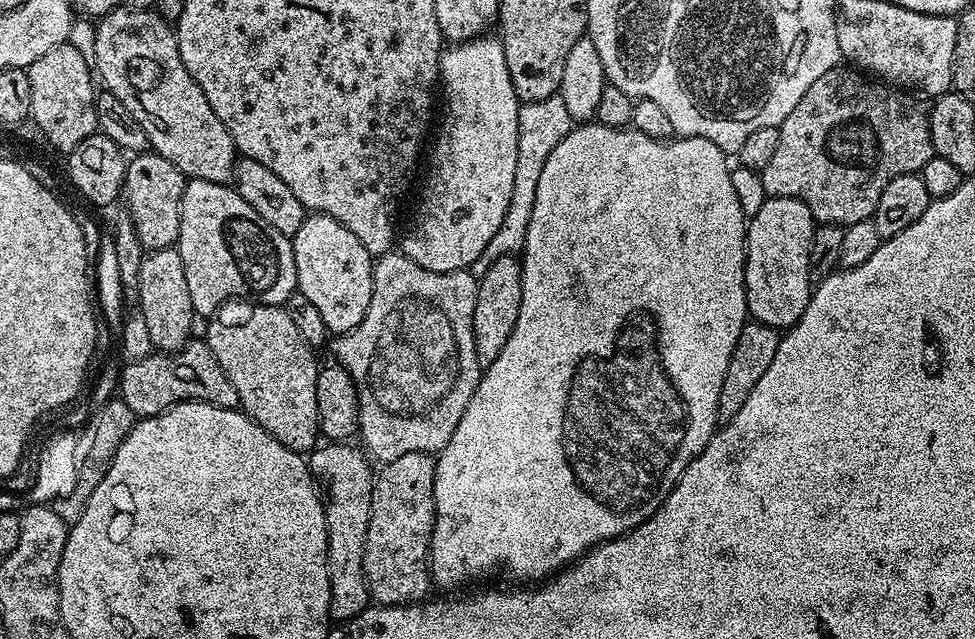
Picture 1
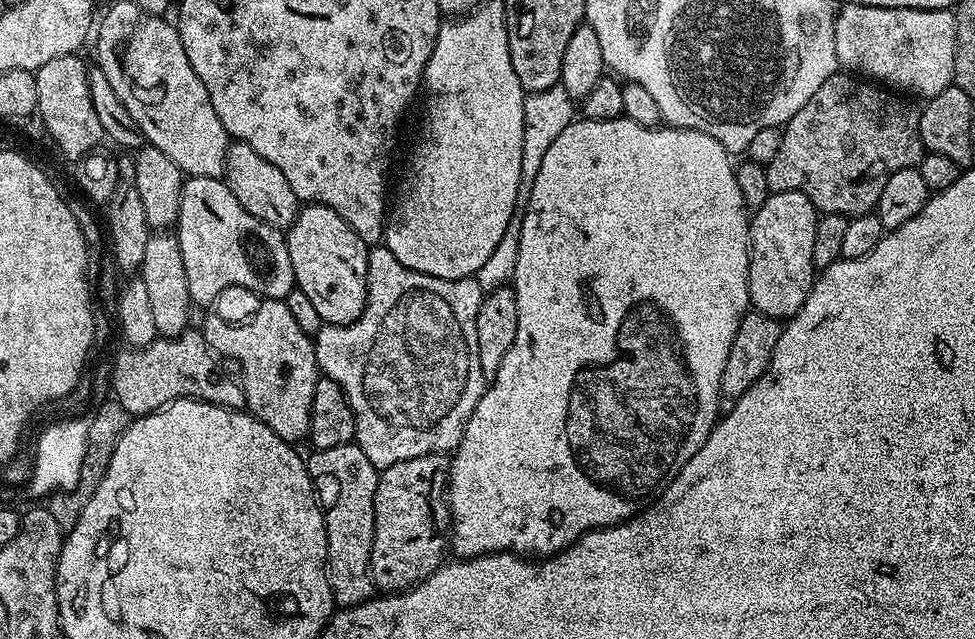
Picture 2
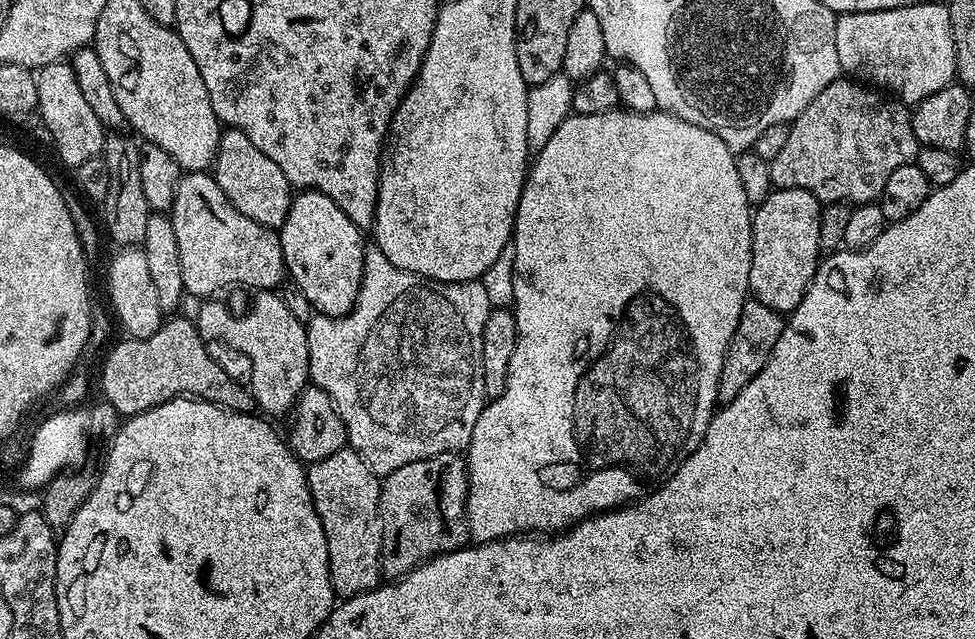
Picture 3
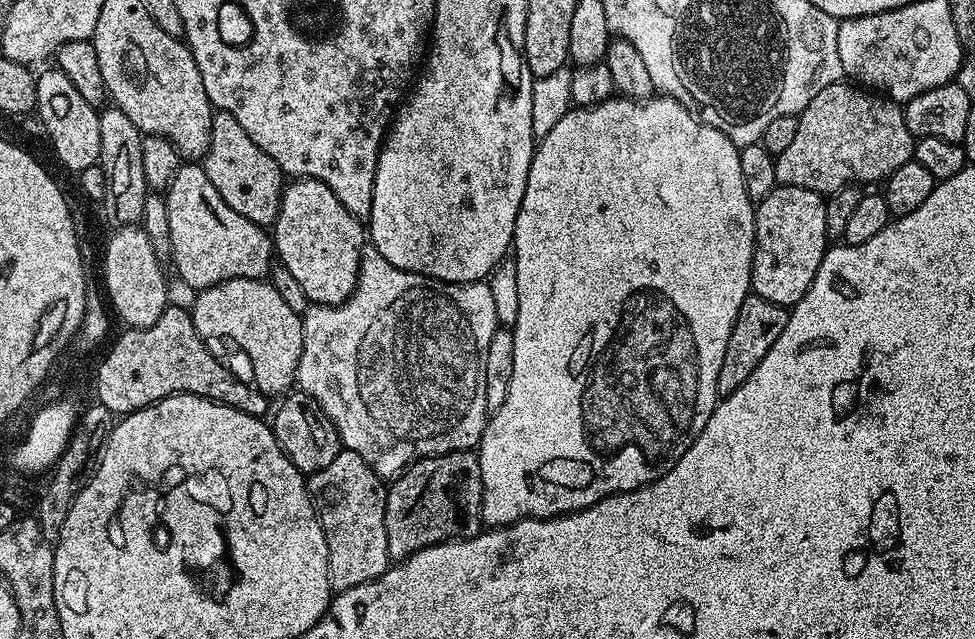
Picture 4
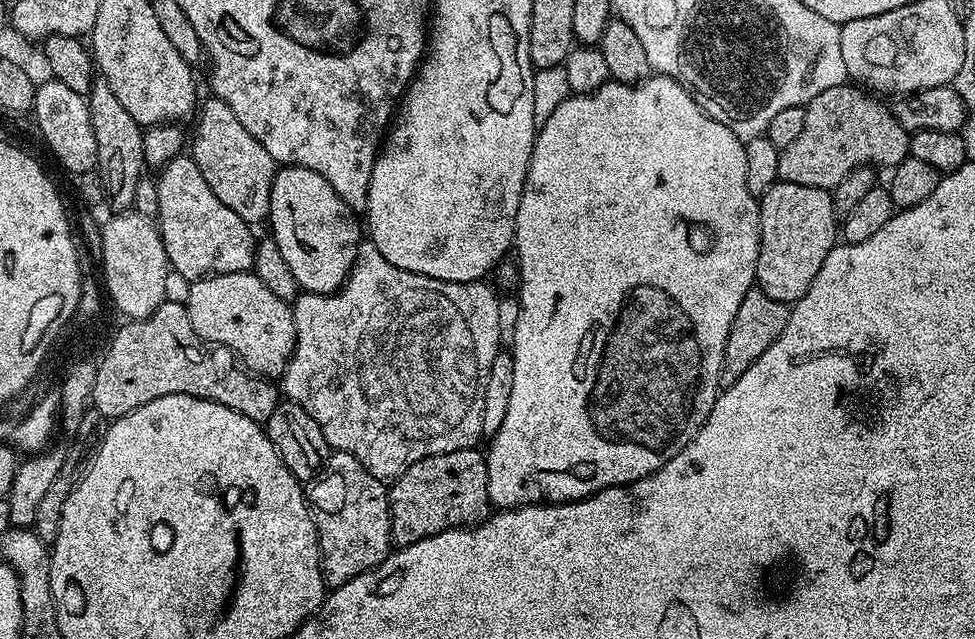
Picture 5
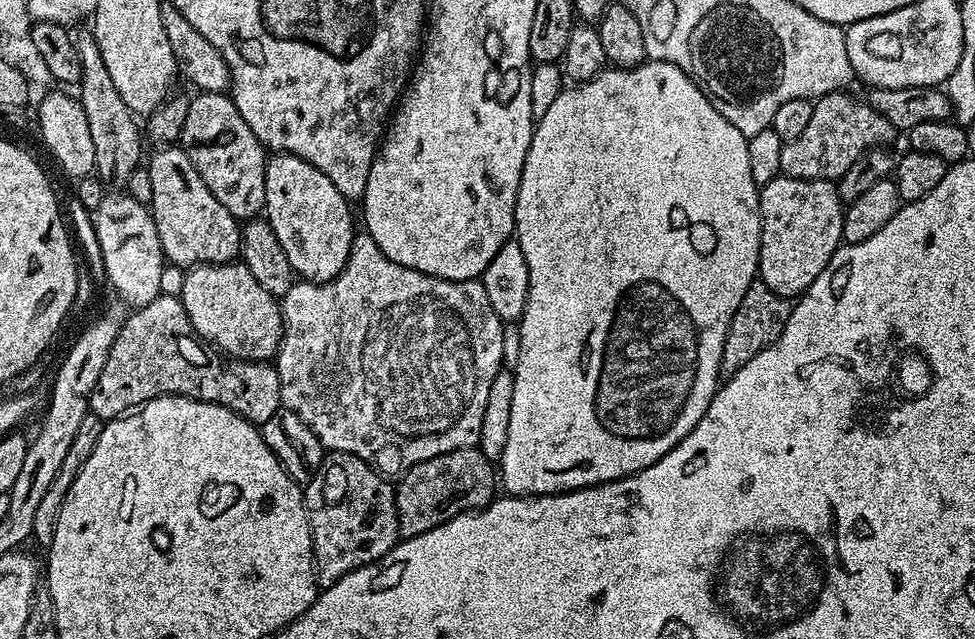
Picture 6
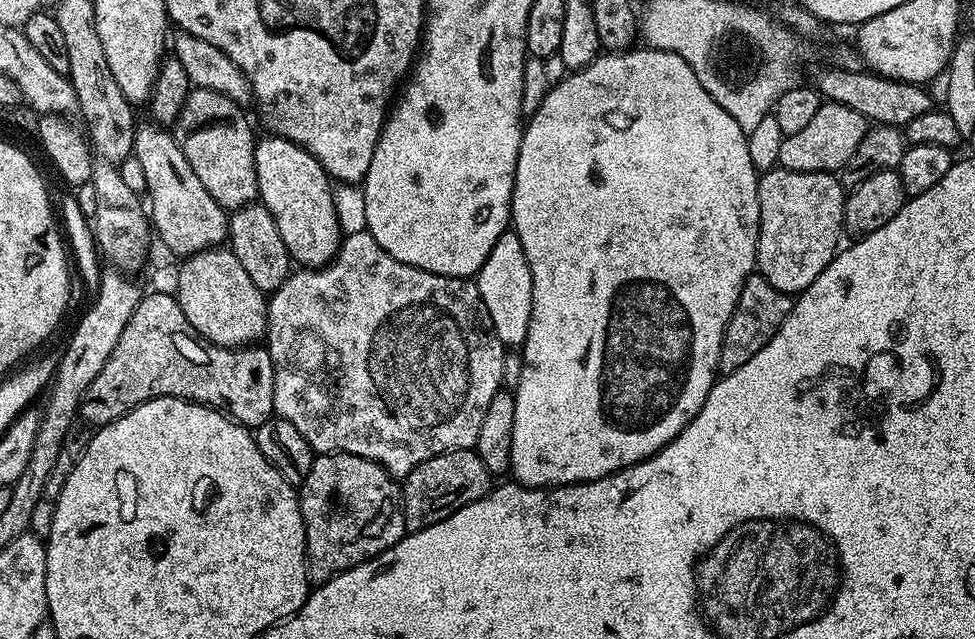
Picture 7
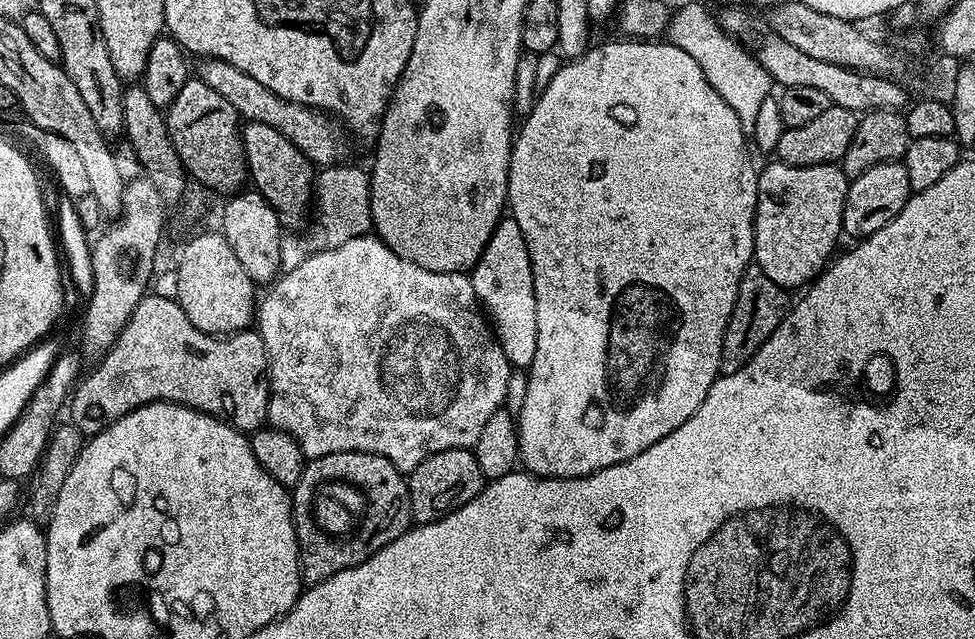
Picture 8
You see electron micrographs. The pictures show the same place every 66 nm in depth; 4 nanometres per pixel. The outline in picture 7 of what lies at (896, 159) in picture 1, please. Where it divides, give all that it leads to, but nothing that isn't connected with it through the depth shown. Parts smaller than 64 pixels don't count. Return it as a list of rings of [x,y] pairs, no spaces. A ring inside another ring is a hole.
[[[821,103],[818,114],[807,126],[798,130],[798,134],[785,136],[781,142],[779,167],[798,170],[799,172],[831,172],[839,173],[850,162],[870,129],[870,122],[858,110],[850,110],[850,106]]]

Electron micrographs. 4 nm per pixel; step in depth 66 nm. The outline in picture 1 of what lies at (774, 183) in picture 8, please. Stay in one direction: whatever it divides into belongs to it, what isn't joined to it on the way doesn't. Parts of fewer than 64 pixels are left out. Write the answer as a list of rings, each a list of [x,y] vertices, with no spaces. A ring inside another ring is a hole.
[[[785,196],[767,197],[758,214],[746,224],[744,237],[744,293],[749,317],[777,330],[795,326],[812,297],[810,252],[814,221],[806,202]]]

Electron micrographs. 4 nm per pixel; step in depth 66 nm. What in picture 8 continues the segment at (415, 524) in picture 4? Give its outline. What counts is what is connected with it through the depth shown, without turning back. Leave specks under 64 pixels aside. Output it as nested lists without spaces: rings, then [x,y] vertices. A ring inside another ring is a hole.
[[[466,448],[442,450],[426,458],[410,473],[407,482],[408,501],[416,524],[429,524],[446,518],[446,514],[466,506],[466,502],[477,496],[486,483],[482,470],[478,470],[475,451]]]

